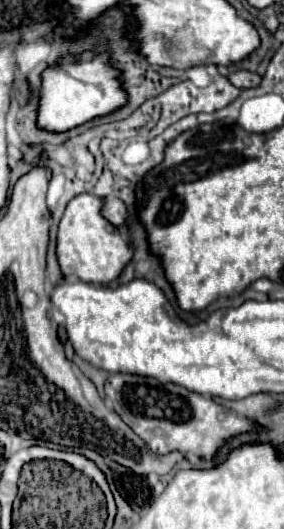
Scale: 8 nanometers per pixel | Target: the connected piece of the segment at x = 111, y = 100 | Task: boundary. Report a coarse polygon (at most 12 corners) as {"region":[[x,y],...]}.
{"region":[[109,54],[43,72],[37,122],[63,132],[123,106]]}

